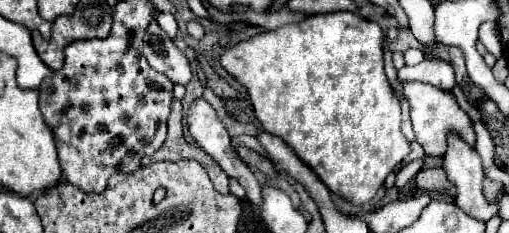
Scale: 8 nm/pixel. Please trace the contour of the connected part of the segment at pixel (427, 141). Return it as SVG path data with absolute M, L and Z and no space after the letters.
M403 82L403 96L407 98L409 108L411 108L411 122L413 122L415 134L417 134L415 140L425 148L427 156L439 156L439 158L445 156L449 132L459 134L469 144L475 144L471 118L459 108L459 104L451 92L439 90L425 82Z

